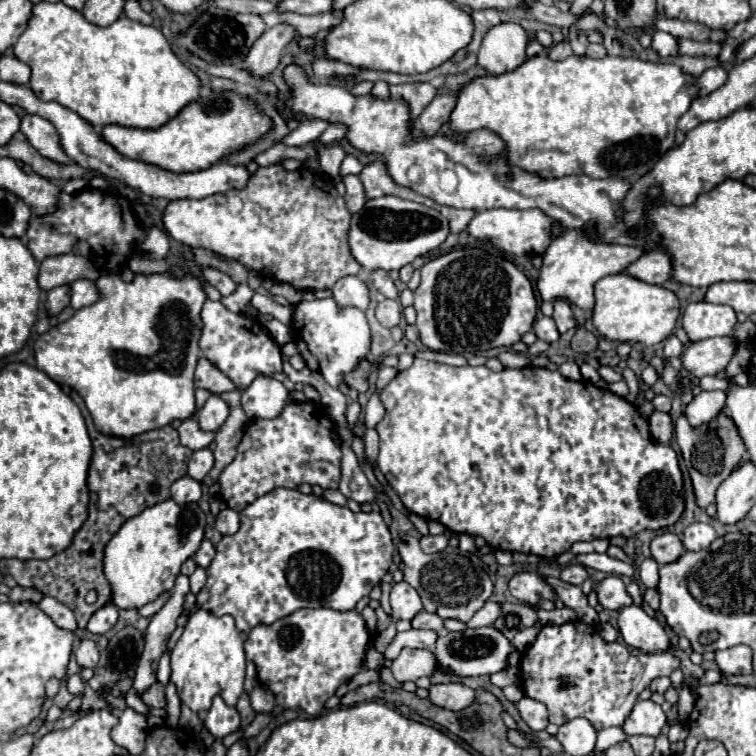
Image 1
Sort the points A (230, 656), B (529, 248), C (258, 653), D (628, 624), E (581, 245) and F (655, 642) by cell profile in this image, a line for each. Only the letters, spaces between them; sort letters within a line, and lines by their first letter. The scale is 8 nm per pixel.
A
B
C
D F
E

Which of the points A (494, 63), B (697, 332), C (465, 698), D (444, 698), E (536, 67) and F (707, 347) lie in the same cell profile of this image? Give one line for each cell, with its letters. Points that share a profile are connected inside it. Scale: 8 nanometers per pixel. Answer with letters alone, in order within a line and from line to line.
A
B
C D
E
F

